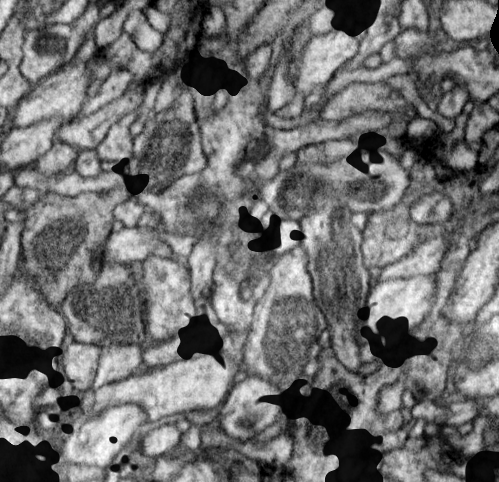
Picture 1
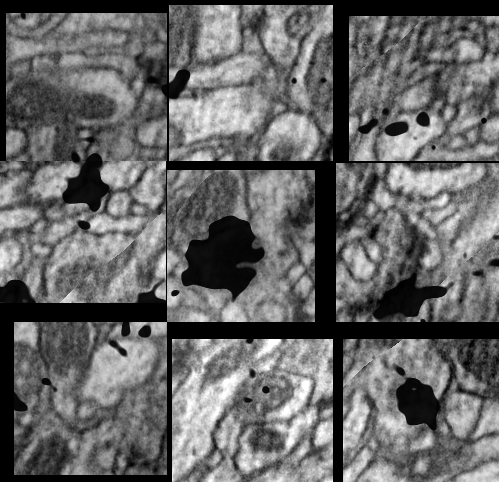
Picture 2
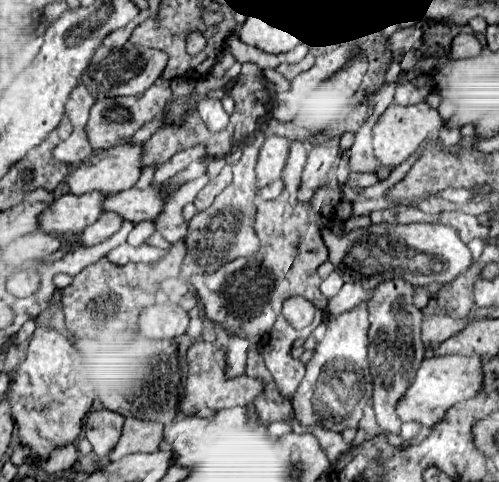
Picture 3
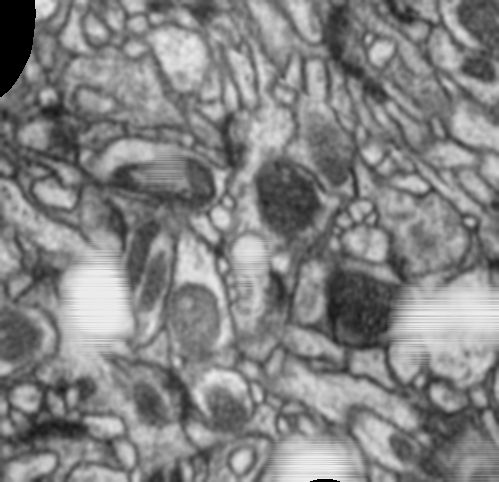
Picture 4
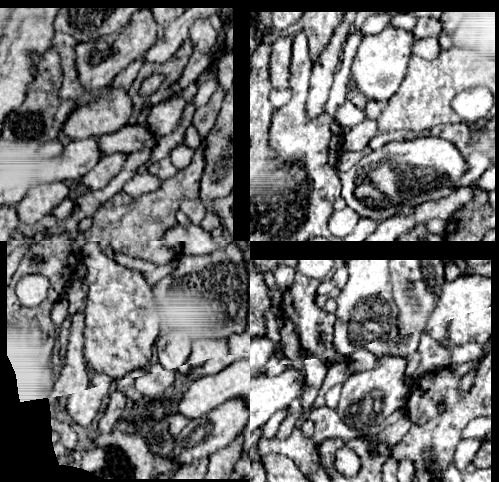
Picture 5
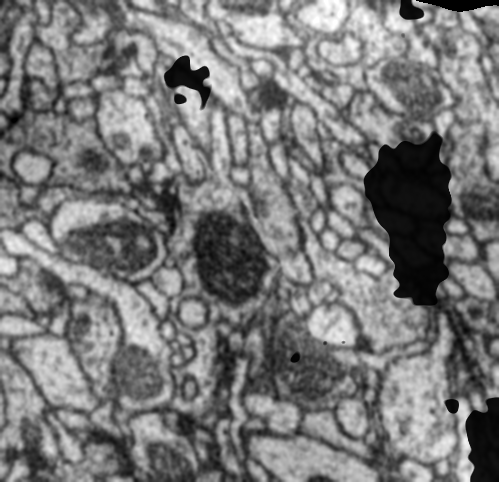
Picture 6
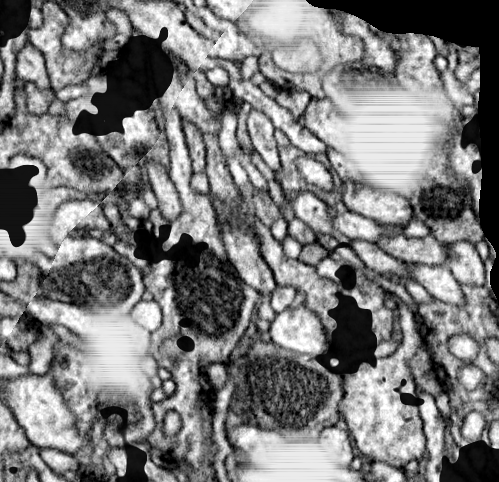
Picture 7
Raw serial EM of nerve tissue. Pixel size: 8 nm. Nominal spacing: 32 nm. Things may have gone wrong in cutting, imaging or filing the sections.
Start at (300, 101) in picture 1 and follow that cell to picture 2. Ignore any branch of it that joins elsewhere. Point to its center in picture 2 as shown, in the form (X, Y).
(30, 22)

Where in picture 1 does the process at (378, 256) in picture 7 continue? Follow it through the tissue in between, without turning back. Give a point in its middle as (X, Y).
(59, 159)

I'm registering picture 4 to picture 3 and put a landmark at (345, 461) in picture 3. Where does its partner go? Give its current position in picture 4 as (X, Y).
(175, 387)

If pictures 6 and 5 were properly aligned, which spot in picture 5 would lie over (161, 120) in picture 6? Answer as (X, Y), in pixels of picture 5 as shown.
(342, 61)

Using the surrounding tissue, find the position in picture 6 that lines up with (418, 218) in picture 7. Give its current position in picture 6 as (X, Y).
(457, 216)

